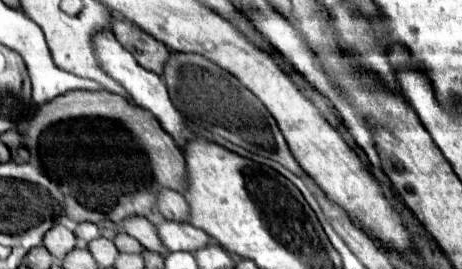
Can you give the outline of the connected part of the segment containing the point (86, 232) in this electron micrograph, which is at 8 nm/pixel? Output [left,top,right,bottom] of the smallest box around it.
[75,222,101,242]

